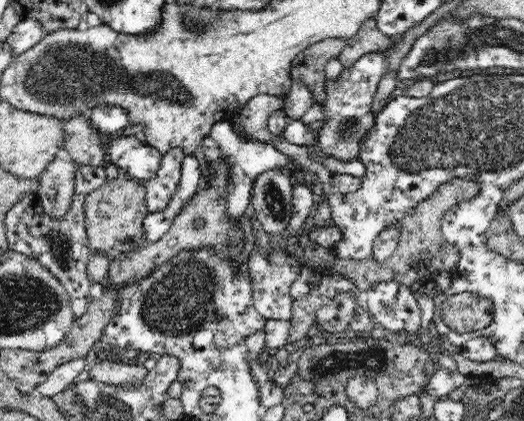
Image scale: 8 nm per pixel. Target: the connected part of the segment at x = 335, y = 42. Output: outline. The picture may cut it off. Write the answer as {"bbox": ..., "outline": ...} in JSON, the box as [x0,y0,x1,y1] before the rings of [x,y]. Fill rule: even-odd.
{"bbox":[290,38,344,104],"outline":[[[327,38],[310,45],[292,61],[290,78],[304,82],[318,104],[324,104],[327,97],[325,65],[339,57],[344,45],[344,38]]]}

